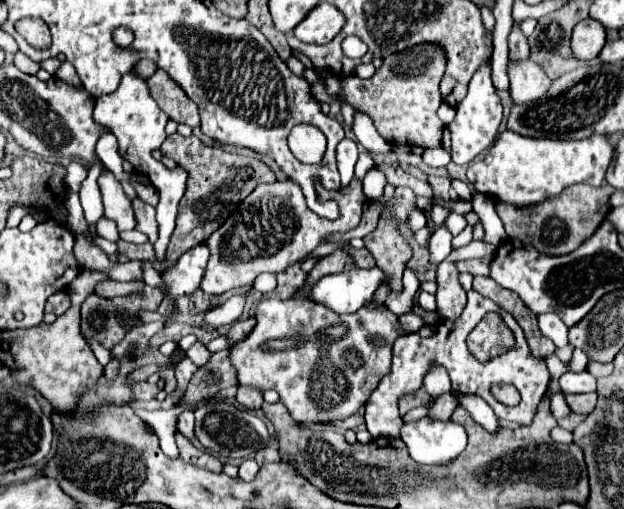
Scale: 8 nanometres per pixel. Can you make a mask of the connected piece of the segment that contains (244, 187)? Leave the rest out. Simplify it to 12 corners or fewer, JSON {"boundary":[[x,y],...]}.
{"boundary":[[167,137],[161,153],[187,169],[169,269],[217,231],[275,173],[257,157]]}

